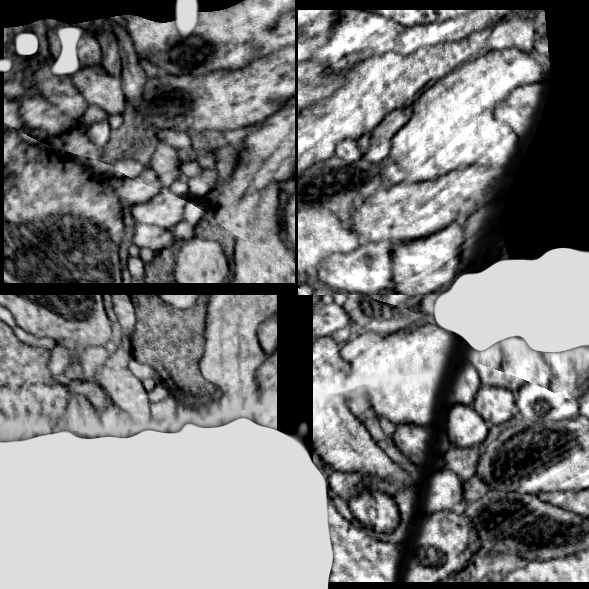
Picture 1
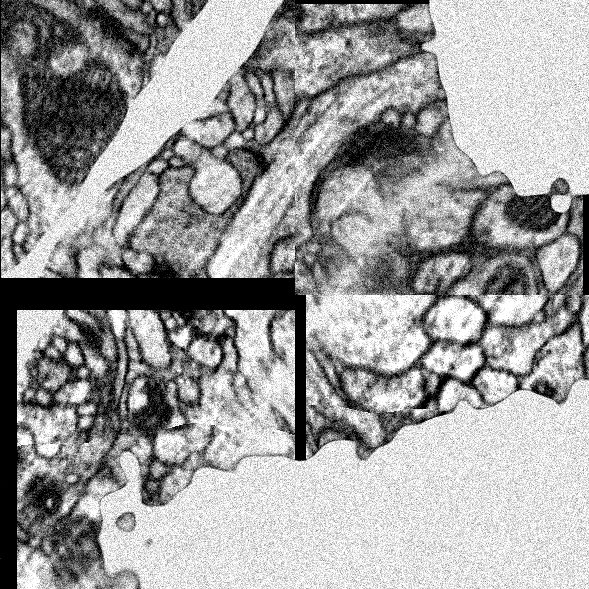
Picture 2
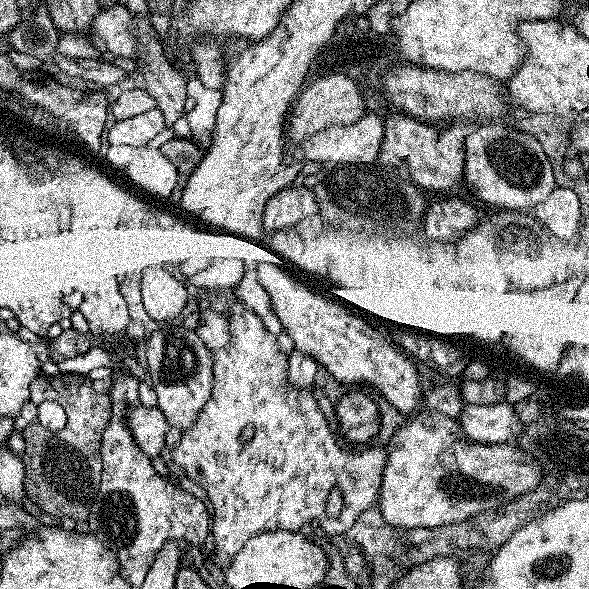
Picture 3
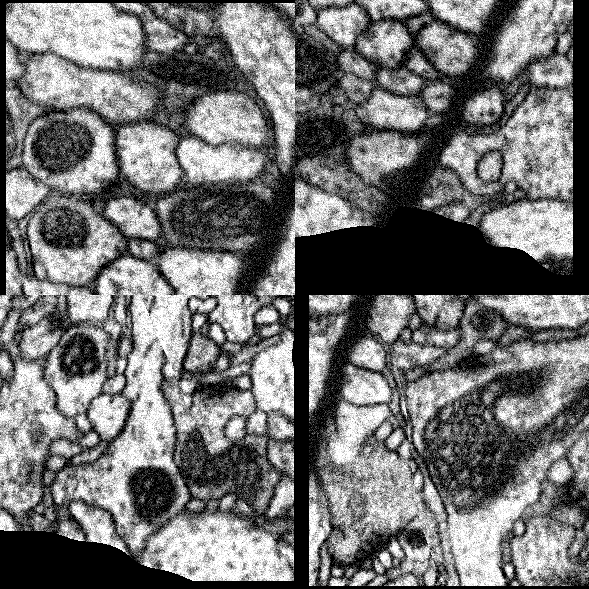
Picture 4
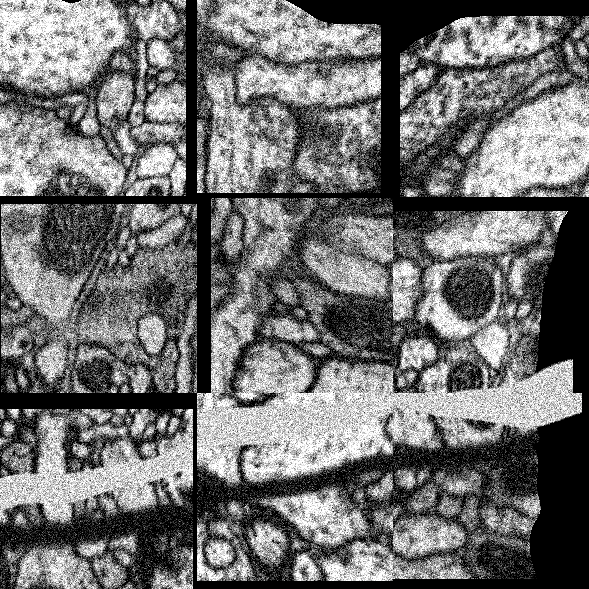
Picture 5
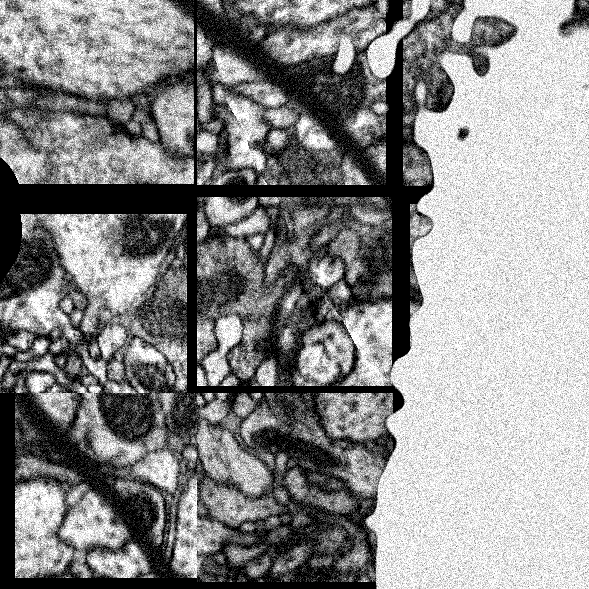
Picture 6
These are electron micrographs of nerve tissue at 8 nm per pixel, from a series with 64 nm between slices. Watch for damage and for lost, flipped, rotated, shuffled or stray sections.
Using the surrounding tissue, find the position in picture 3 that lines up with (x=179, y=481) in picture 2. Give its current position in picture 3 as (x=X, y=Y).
(x=183, y=443)

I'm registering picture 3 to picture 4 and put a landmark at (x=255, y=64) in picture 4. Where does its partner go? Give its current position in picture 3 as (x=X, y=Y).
(x=307, y=49)

